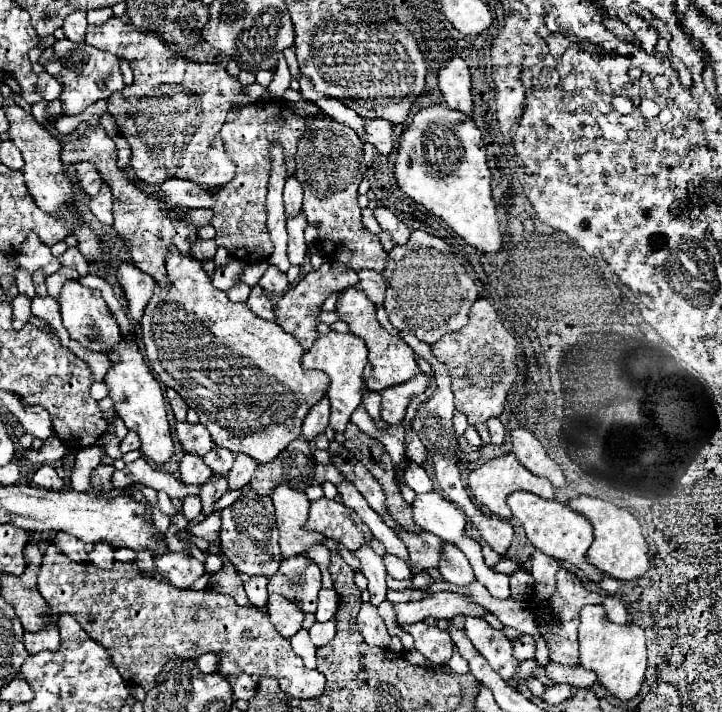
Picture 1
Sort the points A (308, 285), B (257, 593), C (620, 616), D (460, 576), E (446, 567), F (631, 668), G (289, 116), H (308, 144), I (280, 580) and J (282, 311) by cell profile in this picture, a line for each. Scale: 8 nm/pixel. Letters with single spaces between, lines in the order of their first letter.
A J
B
C
D E
F
G
H
I

